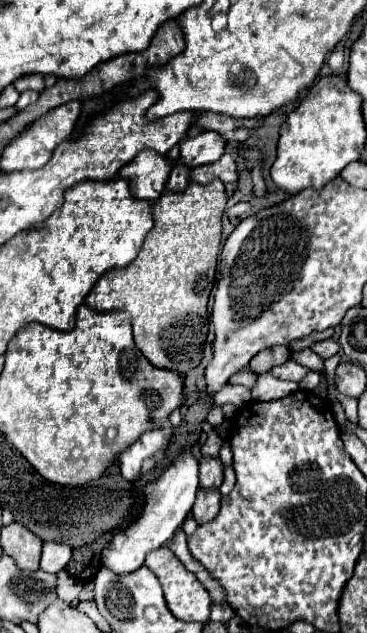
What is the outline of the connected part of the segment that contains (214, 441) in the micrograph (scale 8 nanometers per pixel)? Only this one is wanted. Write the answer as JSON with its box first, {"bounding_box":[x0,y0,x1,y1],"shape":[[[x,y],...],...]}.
{"bounding_box":[201,422,222,457],"shape":[[[203,422],[203,431],[207,433],[207,442],[201,447],[202,455],[206,457],[218,457],[222,445],[222,439],[216,435],[214,428],[207,422]]]}

